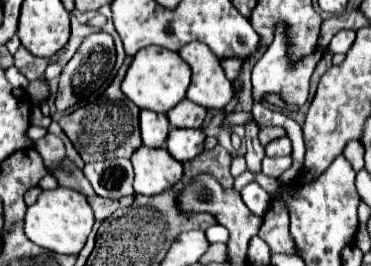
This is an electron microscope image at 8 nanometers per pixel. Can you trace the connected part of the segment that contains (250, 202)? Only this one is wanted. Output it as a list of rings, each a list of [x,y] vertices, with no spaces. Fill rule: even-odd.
[[[256,181],[244,185],[242,191],[240,191],[240,195],[242,195],[242,201],[246,203],[246,207],[254,215],[264,217],[264,211],[268,211],[268,207],[270,207],[270,195]]]

